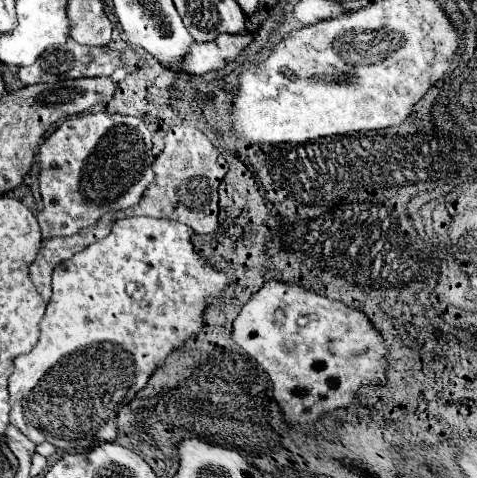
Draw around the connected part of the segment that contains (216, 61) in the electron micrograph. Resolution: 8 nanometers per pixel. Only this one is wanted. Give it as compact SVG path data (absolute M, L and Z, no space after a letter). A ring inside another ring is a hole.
M245 33L245 35L219 35L211 43L195 43L183 63L183 69L191 75L221 71L227 63L235 61L251 41L253 35Z

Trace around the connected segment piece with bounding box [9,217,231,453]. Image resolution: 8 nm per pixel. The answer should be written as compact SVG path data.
M129 217L129 219L119 219L113 225L111 235L107 235L105 239L99 239L97 243L89 245L87 249L75 253L75 257L63 261L61 265L55 267L53 271L53 297L51 303L47 305L47 313L41 321L41 337L37 347L27 353L21 355L15 361L15 371L9 379L9 395L11 395L11 413L9 413L9 421L19 427L33 443L43 443L49 441L53 443L57 449L61 451L91 451L95 445L105 443L105 441L113 441L117 437L117 411L121 407L125 407L135 395L137 391L141 391L147 381L151 379L151 375L165 363L167 355L173 349L179 349L185 345L187 339L195 337L201 333L203 329L203 315L207 311L207 307L211 305L209 297L213 299L221 299L223 293L229 289L231 279L217 269L215 265L211 265L201 253L195 251L193 243L191 243L191 235L193 229L189 225L171 221L171 219L151 219L151 217Z

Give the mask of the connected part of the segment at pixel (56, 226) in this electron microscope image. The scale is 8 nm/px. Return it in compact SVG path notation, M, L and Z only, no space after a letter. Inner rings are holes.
M97 111L65 119L59 129L39 145L39 193L43 209L37 213L37 221L43 239L75 235L79 229L95 225L105 213L139 203L147 185L153 181L153 161L155 155L151 153L151 133L137 117Z

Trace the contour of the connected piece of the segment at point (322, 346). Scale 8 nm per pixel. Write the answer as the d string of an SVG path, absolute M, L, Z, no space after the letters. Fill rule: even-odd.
M267 281L233 321L233 341L241 345L271 377L275 401L283 413L283 421L289 427L311 425L335 409L349 407L359 389L373 383L387 383L385 357L389 349L381 331L377 331L371 319L355 307L347 307L341 301L333 301L299 285Z

